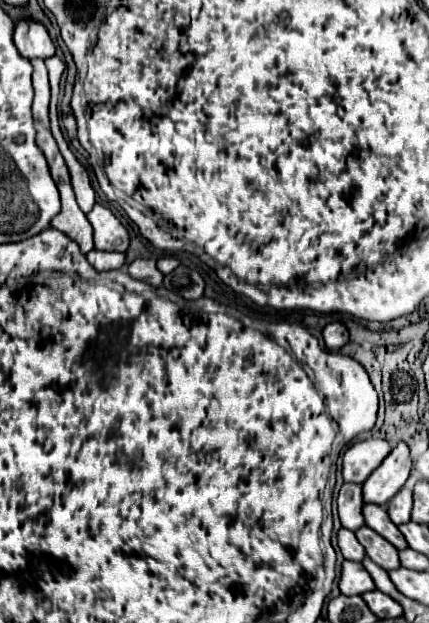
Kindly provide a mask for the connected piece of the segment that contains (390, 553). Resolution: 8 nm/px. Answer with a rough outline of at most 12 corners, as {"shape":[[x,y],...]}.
{"shape":[[370,527],[356,537],[382,569],[398,569],[398,549]]}

